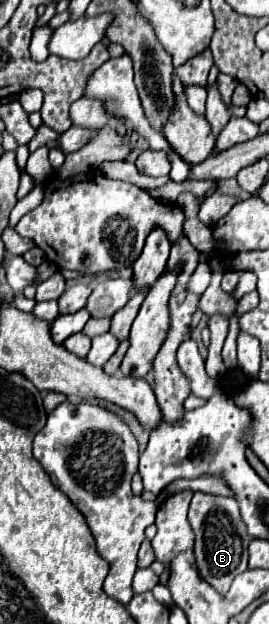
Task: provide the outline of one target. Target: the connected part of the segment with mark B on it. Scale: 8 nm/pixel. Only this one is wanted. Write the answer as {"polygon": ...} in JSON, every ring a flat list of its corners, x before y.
{"polygon":[[196,491,188,511,188,523,196,535,194,539,194,555,196,565,206,583,210,583,220,595,226,595,230,589,232,579,242,573,248,565,248,541,250,535,246,533,244,521,238,513,238,503,234,497,222,495,208,495]]}

